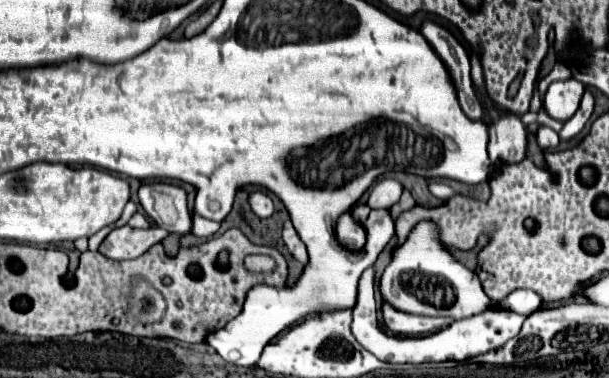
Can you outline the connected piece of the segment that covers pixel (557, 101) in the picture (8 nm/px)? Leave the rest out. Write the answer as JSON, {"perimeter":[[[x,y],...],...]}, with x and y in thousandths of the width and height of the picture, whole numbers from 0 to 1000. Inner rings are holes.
{"perimeter":[[[944,209],[908,214],[892,262],[895,294],[918,320],[938,315],[951,283],[957,241],[961,230],[954,225],[954,214],[944,214]]]}

